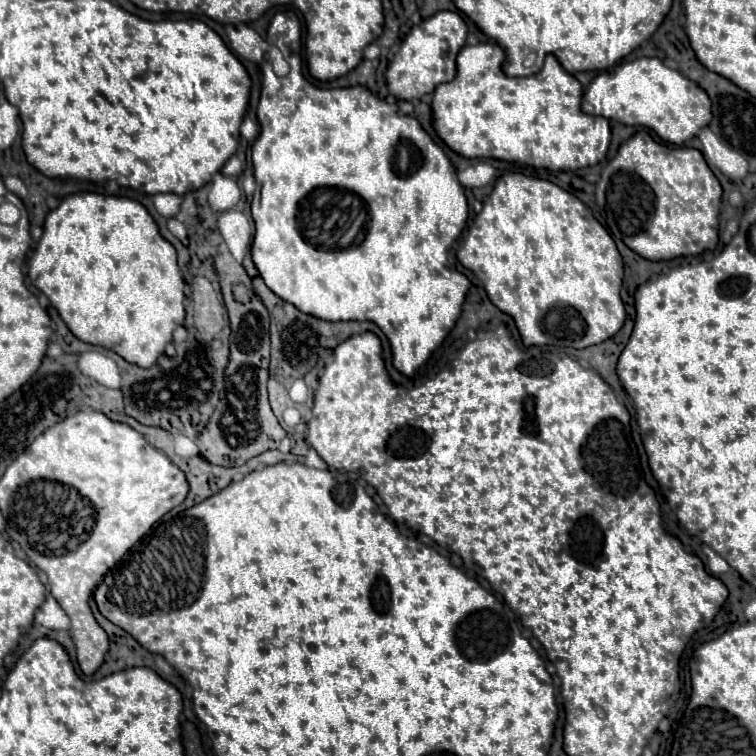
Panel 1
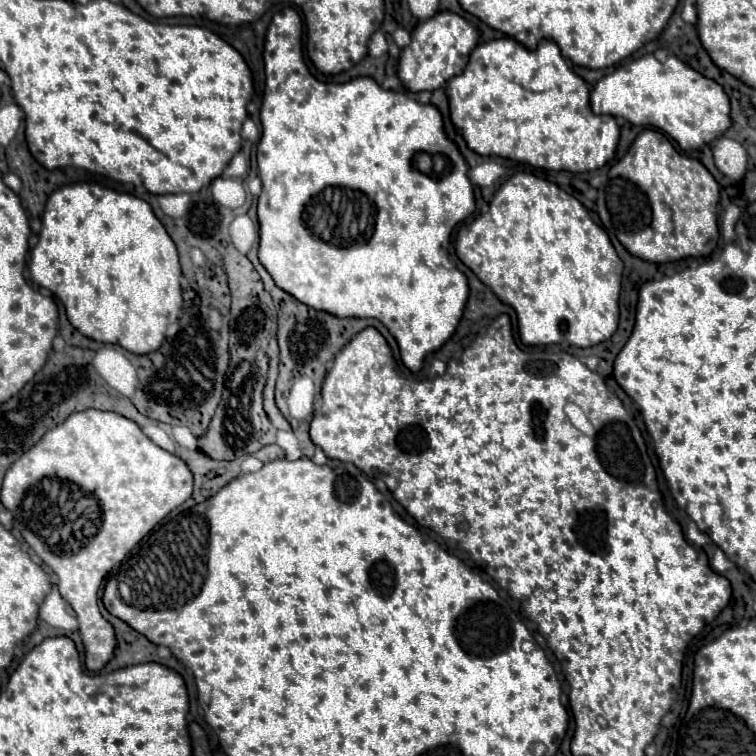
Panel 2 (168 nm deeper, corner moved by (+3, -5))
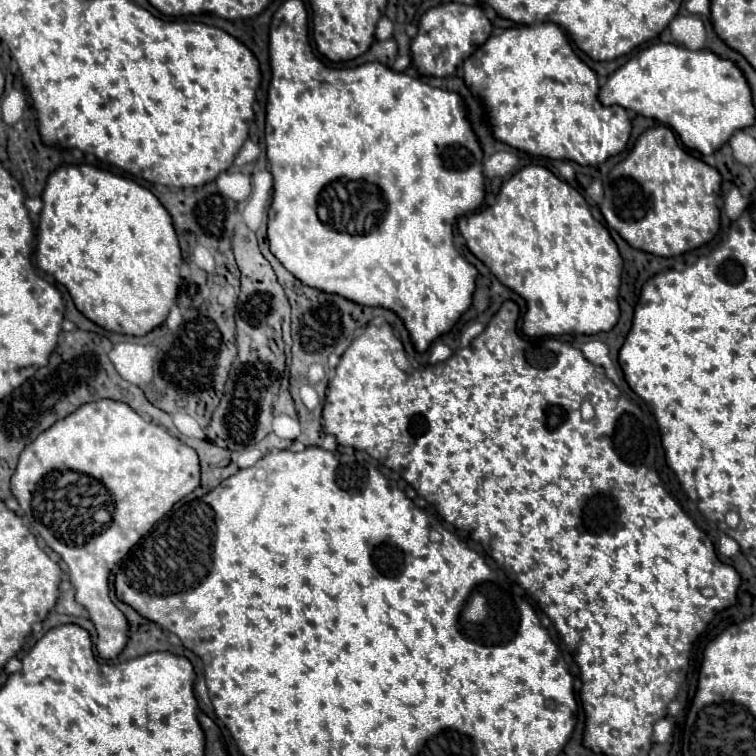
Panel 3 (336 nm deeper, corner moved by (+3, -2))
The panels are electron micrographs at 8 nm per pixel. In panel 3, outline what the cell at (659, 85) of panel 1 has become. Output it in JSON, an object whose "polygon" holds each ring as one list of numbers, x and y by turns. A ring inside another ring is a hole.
{"polygon":[[653,44,643,52,635,54,625,66,621,66,609,80,601,86,599,100,603,106,619,104,627,110,635,110,647,118,659,120,673,128,681,142,695,152,713,154,727,140,743,128,753,126,755,122,755,106,751,104,751,88,747,88,747,78,737,68,735,62,717,56,711,50,687,50,677,44]]}

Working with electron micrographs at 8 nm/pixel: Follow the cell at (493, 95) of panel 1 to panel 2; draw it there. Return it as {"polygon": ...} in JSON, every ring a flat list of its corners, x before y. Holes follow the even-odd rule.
{"polygon":[[509,37,477,45,469,55,463,73,447,81,447,97,453,127,477,155,513,159,547,171,585,173,603,167,613,159,617,149,619,127,615,117,593,115,587,83,573,73,559,47,547,39,543,39,535,51,527,51,521,43]]}

